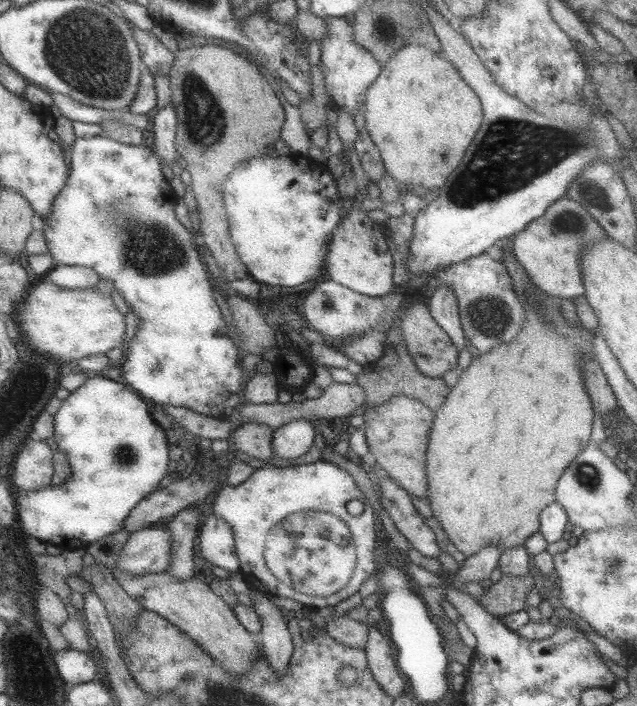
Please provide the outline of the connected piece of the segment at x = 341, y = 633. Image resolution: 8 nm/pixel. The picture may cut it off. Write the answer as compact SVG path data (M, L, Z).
M346 615L341 618L333 618L332 622L326 624L325 630L343 644L365 649L369 640L370 628L369 624Z

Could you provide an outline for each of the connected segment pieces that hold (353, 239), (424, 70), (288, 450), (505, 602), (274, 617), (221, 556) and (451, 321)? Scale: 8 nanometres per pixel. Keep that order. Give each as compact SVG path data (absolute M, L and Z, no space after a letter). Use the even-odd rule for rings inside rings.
M358 198L332 234L326 270L330 280L344 284L361 294L381 297L395 292L393 288L393 254L385 242L385 234L383 234L381 226L375 228L375 224L369 222L369 214L361 210L360 204L361 200Z
M414 45L396 50L389 63L383 66L379 79L368 89L364 111L365 128L381 150L388 174L398 184L403 184L402 191L413 189L418 192L443 186L477 133L483 112L477 95L459 77L451 61L425 46Z
M300 418L284 424L274 432L274 456L299 460L311 450L315 434L316 426L311 419Z
M530 574L525 577L501 575L495 584L477 598L477 604L495 618L524 610L525 599L529 590L535 587Z
M255 591L254 610L263 622L263 630L259 637L264 654L270 663L285 676L290 660L292 659L295 643L294 636L288 628L288 622L283 618L281 608L269 598L269 594Z
M212 513L200 528L199 546L203 558L226 573L241 571L236 533L227 520Z
M439 286L429 298L428 307L433 320L448 333L459 352L465 347L465 337L460 325L457 305L457 300L451 289Z

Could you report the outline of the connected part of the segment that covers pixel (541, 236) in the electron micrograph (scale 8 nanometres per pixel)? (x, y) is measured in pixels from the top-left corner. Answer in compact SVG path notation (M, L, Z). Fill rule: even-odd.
M561 197L559 200L555 200L553 204L549 204L549 207L543 212L543 215L535 218L523 230L513 235L514 249L512 255L524 268L528 280L541 292L557 300L573 298L574 296L584 294L578 261L580 258L578 256L585 247L588 247L588 244L593 244L603 237L607 237L606 232L591 215L585 212L585 208L582 208L581 205L575 203L573 200Z

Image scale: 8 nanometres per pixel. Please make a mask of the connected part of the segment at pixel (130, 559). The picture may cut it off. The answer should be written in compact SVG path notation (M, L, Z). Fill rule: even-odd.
M170 519L131 533L117 561L117 570L129 576L159 574L169 571L173 559L173 533Z

